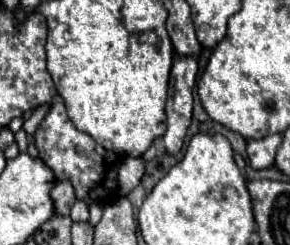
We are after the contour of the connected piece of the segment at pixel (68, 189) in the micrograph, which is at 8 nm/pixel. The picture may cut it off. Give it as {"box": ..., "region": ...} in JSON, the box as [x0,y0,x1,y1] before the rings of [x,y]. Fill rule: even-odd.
{"box":[51,182,75,216],"region":[[[57,182],[51,190],[51,200],[55,204],[55,216],[69,216],[69,210],[75,204],[73,186],[69,182]]]}

